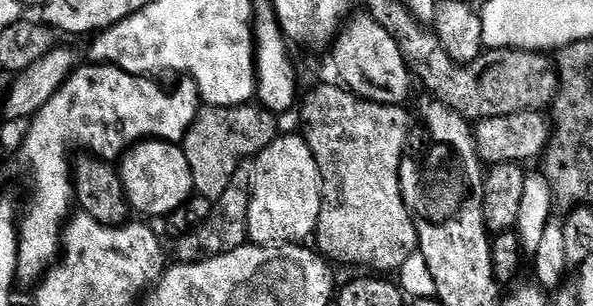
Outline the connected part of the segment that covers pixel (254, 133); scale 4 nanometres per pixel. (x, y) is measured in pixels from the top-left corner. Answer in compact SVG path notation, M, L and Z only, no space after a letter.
M247 104L244 106L212 106L207 105L199 109L198 118L191 124L190 131L186 133L184 139L184 149L186 159L192 168L194 176L194 189L199 195L213 200L218 200L222 193L234 182L234 177L238 174L238 169L242 166L245 158L253 159L262 153L268 144L272 144L274 139L279 137L279 119L271 111L261 104Z

